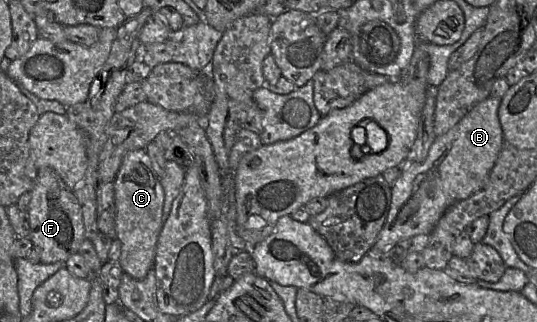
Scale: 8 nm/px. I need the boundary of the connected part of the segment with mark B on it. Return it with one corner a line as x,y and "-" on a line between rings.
491,96
480,102
451,130
436,137
423,162
410,162
391,187
390,210
372,254
383,254
398,242
415,235
430,235
449,207
484,187
504,143
498,116
500,104
501,99

